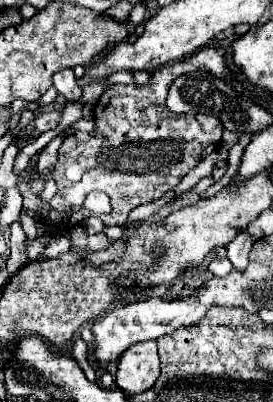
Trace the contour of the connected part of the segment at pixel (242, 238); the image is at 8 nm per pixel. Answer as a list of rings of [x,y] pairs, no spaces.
[[[238,234],[228,246],[226,246],[226,252],[228,252],[228,260],[232,262],[234,268],[238,270],[246,270],[248,266],[248,254],[252,250],[252,244],[254,244],[254,238],[250,234]]]

